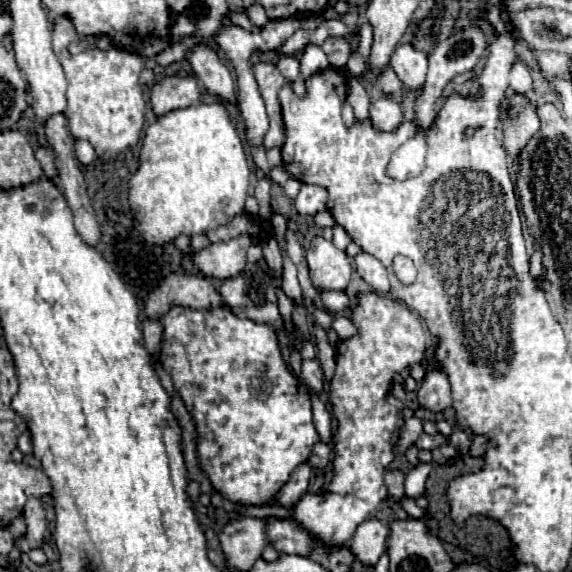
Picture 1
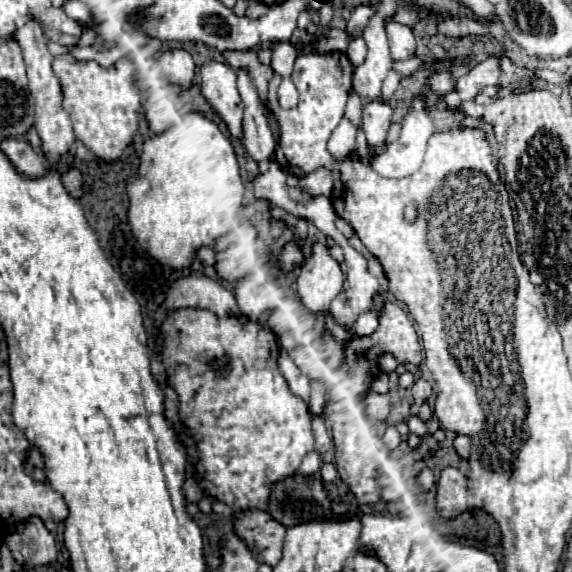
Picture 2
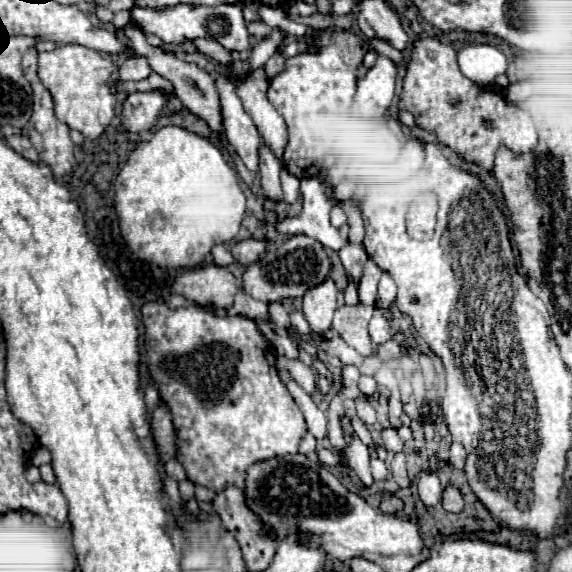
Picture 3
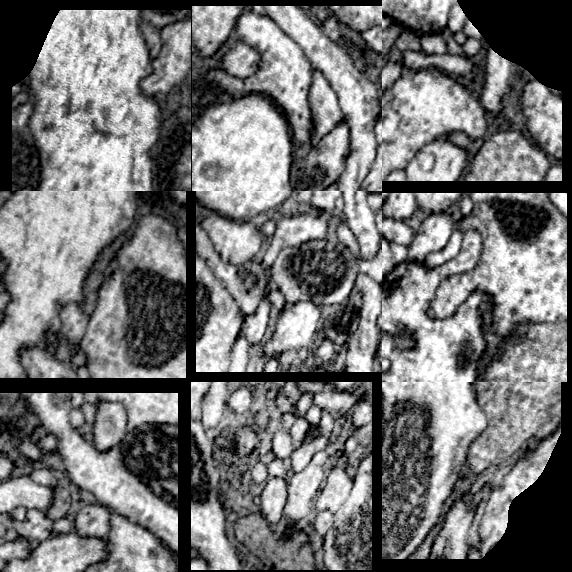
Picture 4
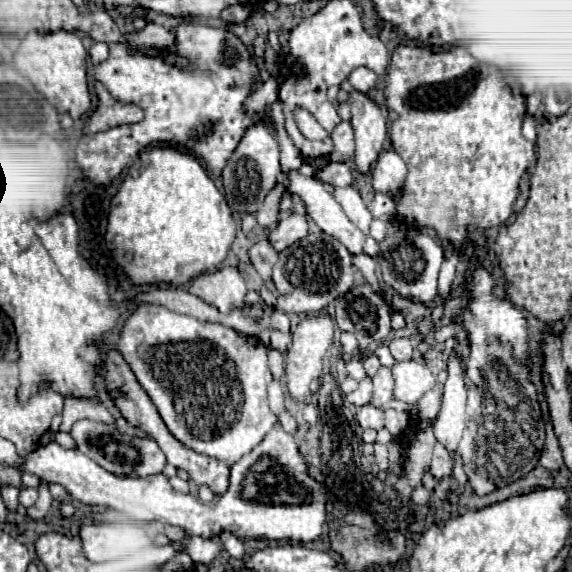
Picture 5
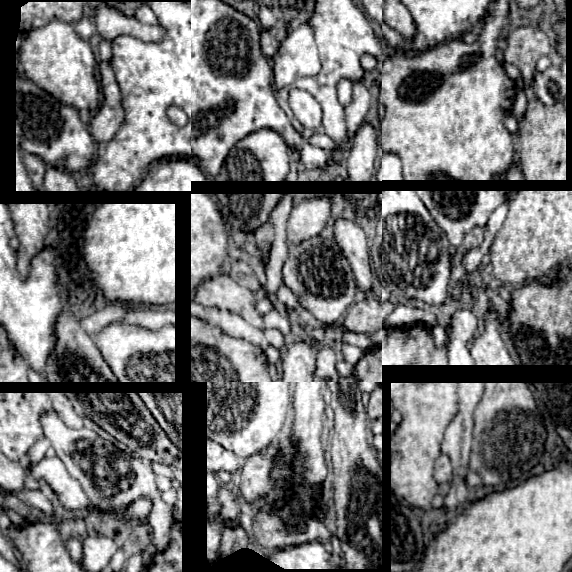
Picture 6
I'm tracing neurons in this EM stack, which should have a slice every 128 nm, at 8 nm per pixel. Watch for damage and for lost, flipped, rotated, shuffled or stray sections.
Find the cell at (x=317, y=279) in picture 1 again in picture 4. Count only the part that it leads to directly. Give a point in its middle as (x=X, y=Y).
(x=297, y=325)

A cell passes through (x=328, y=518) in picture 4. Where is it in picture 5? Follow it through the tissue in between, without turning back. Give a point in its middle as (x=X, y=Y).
(x=442, y=465)

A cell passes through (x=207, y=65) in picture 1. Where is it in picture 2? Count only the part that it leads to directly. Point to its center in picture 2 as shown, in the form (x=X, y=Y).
(x=219, y=86)

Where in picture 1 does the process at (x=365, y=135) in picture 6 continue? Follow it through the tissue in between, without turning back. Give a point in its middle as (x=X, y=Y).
(x=390, y=11)

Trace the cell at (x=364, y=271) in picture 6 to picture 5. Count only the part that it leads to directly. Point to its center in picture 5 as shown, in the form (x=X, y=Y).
(x=323, y=209)

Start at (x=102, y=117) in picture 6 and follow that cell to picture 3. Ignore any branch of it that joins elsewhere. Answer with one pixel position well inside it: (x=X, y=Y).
(x=139, y=112)

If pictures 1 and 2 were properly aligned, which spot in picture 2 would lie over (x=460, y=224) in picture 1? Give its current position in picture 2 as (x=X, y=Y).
(x=456, y=218)

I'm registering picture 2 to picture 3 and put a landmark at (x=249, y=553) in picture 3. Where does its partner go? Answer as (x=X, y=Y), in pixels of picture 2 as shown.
(x=253, y=559)

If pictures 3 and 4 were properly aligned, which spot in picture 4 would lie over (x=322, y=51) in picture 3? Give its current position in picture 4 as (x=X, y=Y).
(x=431, y=96)

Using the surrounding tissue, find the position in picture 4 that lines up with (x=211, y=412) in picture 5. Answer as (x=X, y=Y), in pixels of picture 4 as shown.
(x=150, y=349)

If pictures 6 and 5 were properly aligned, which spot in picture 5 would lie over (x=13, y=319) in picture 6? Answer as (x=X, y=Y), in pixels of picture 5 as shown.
(x=29, y=306)

